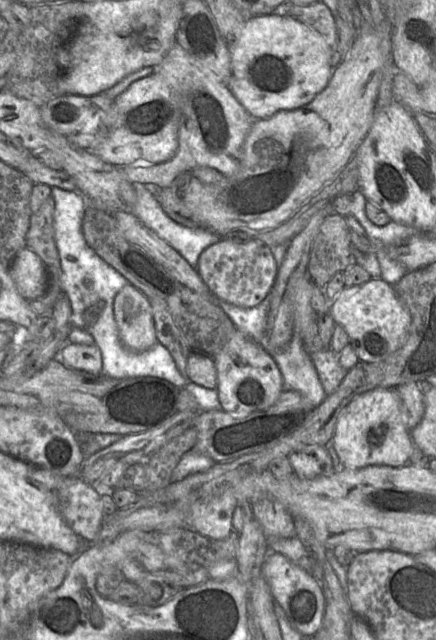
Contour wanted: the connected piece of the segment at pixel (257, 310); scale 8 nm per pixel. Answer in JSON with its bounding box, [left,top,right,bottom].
[214,294,270,345]

